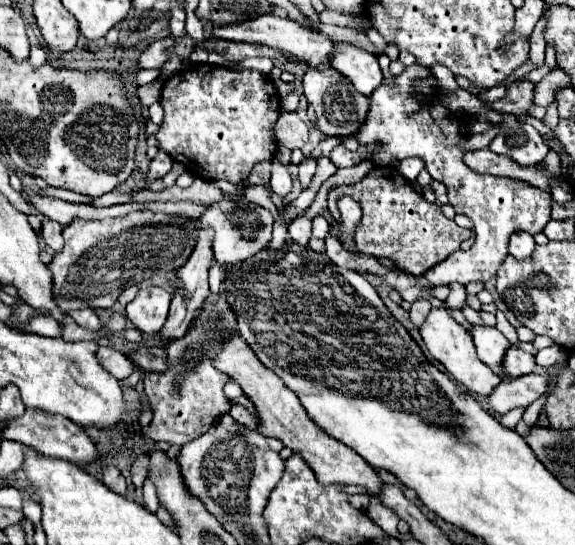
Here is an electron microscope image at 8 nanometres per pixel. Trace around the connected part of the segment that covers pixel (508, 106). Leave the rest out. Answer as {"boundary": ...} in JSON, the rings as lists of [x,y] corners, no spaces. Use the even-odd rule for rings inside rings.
{"boundary":[[[528,80],[514,82],[508,86],[508,94],[502,98],[502,102],[496,102],[496,106],[488,106],[488,102],[480,100],[484,108],[496,110],[496,112],[510,112],[514,116],[526,114],[526,110],[532,106],[532,90],[534,84]]]}

